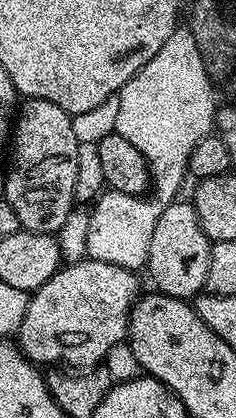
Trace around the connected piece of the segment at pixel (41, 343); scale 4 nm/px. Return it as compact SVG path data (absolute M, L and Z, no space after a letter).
M88 256L79 262L62 265L61 269L51 276L51 280L47 280L47 284L29 295L26 314L19 329L21 351L41 368L93 368L104 363L101 361L121 341L121 345L126 341L129 333L129 314L143 290L137 277L134 271Z

